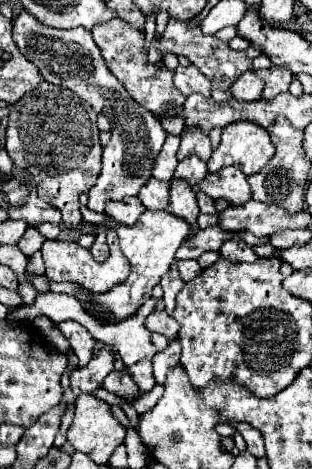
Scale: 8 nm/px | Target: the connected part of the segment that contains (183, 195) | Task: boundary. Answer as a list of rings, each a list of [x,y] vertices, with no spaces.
[[[172,179],[170,183],[170,211],[182,219],[186,219],[192,227],[192,233],[198,231],[196,219],[200,215],[196,203],[196,189],[190,187],[182,179]]]

